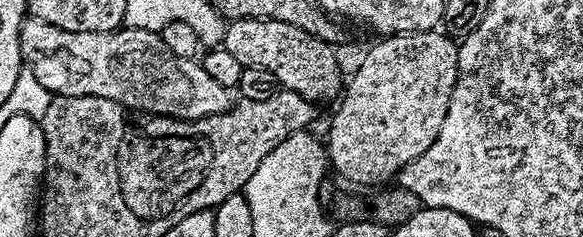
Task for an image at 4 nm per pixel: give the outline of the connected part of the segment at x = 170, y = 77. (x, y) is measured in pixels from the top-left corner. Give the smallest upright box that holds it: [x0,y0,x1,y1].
[20,17,232,119]

